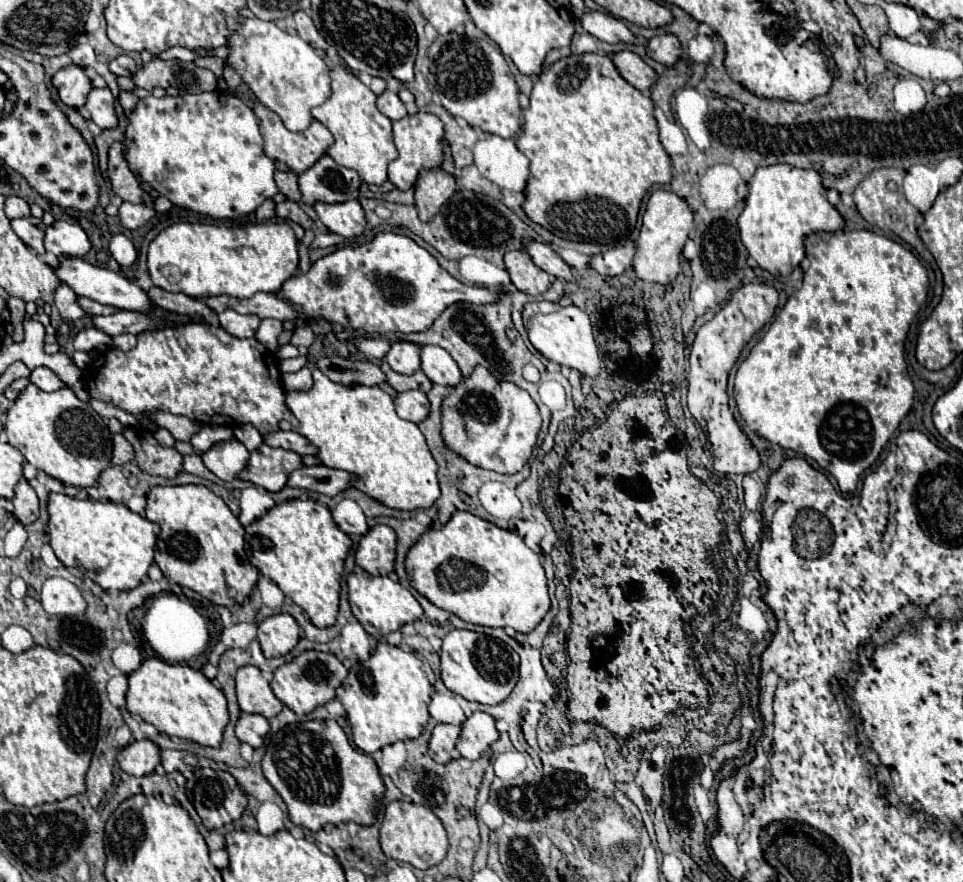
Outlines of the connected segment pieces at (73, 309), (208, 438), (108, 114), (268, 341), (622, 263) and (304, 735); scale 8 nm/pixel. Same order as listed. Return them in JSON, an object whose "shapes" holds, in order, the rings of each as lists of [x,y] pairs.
{"shapes":[[[[59,285],[57,291],[55,291],[55,301],[53,301],[53,307],[59,311],[59,315],[65,319],[65,321],[77,321],[81,319],[85,313],[83,309],[77,305],[77,295],[67,287],[67,285]]],[[[203,425],[193,437],[191,437],[191,445],[195,451],[205,453],[211,445],[219,443],[219,441],[227,441],[233,439],[233,433],[229,427],[221,427],[221,425]]],[[[93,87],[91,93],[87,95],[87,103],[85,109],[89,111],[91,119],[101,127],[115,127],[117,125],[117,117],[115,117],[115,107],[113,107],[113,95],[107,87],[97,89]]],[[[263,319],[261,325],[259,325],[259,329],[257,329],[257,333],[255,333],[255,337],[263,345],[267,345],[269,351],[275,351],[279,347],[277,345],[277,337],[279,337],[281,331],[283,331],[283,327],[281,327],[281,323],[277,319]]],[[[627,241],[625,245],[619,245],[619,247],[613,247],[605,253],[599,253],[599,255],[593,255],[591,257],[591,267],[601,273],[603,277],[613,277],[613,275],[621,275],[631,263],[633,263],[633,257],[635,257],[635,243],[633,241]]],[[[309,719],[283,727],[271,735],[261,763],[263,775],[285,801],[295,825],[319,831],[327,823],[375,823],[375,805],[383,797],[385,785],[373,757],[353,749],[337,721]]]]}

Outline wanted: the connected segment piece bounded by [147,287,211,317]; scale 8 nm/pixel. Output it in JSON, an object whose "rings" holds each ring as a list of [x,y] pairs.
{"rings":[[[151,287],[147,291],[147,297],[157,307],[163,307],[173,313],[199,313],[203,317],[211,315],[211,309],[207,309],[207,305],[203,305],[201,301],[197,301],[193,297],[187,297],[185,293],[171,293],[171,291],[165,291],[159,287]]]}

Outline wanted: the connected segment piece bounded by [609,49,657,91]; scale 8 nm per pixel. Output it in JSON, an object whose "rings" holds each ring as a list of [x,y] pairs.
{"rings":[[[615,51],[609,55],[621,77],[639,91],[647,91],[655,83],[655,71],[633,51]]]}

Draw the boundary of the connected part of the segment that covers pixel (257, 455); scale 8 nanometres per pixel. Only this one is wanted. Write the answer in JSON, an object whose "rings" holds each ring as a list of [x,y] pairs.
{"rings":[[[261,443],[255,451],[251,451],[247,467],[239,473],[239,479],[251,481],[267,491],[281,491],[295,465],[303,465],[297,453]]]}

